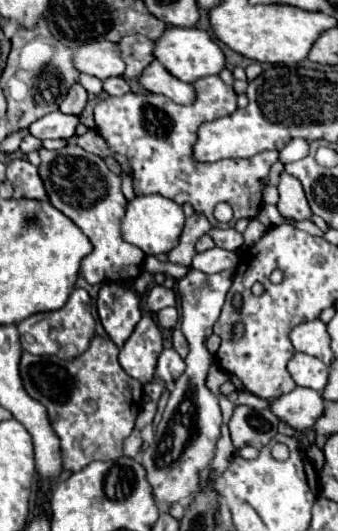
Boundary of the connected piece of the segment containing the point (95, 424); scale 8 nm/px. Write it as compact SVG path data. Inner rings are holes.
M97 335L89 349L73 361L35 357L31 353L21 357L25 391L47 407L51 425L61 439L63 469L67 471L77 473L91 461L111 461L123 455L123 441L131 435L141 409L143 387L121 369L117 355L117 345Z

